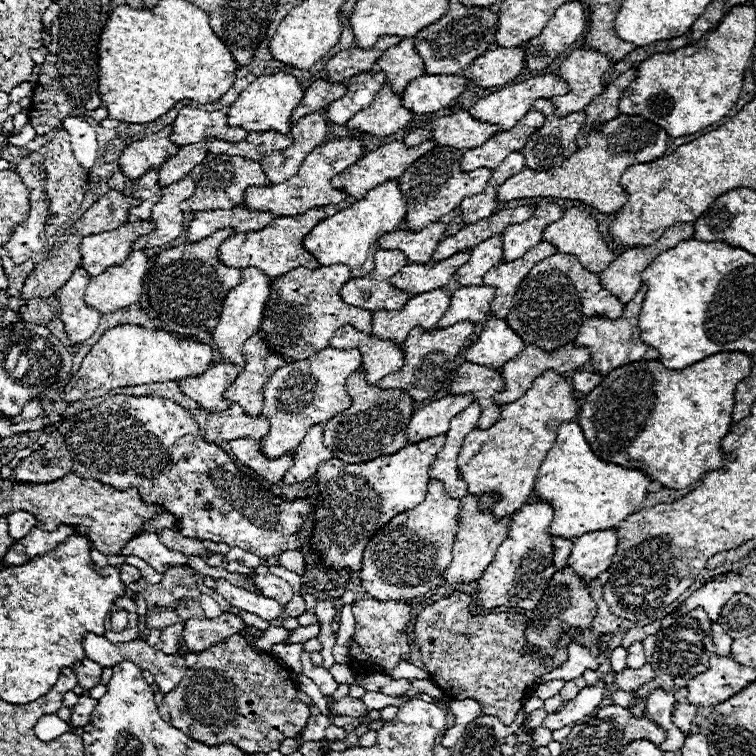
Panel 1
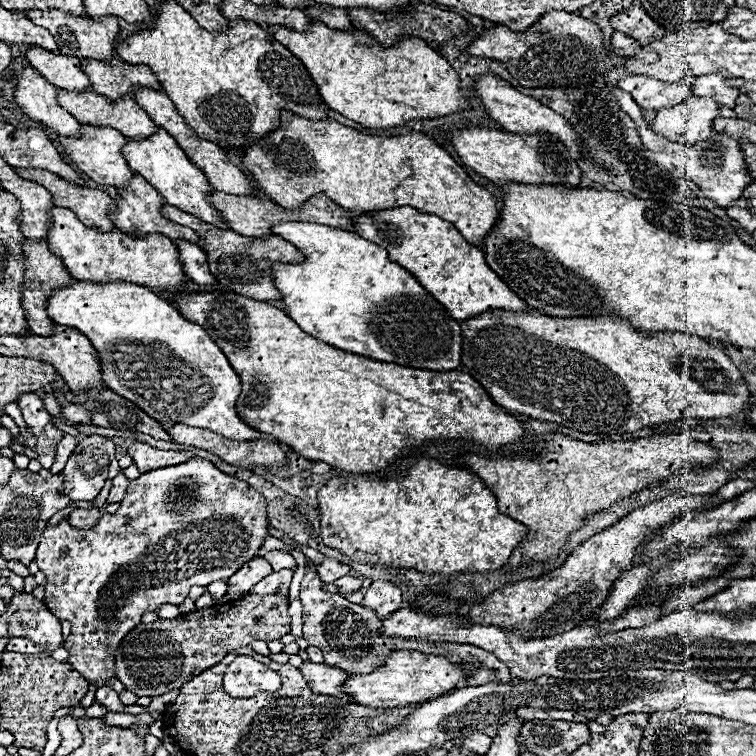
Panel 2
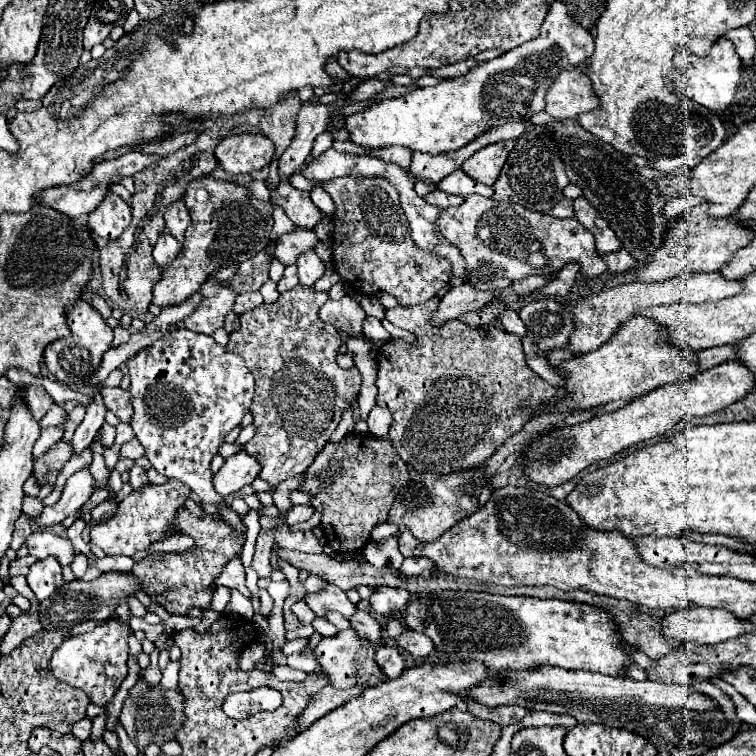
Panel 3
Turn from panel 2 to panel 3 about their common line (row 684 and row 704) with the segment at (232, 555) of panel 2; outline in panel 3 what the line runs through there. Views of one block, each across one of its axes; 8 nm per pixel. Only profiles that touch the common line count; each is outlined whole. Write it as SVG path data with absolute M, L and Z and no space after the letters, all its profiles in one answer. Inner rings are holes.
M108 620L104 626L98 626L94 632L72 636L62 642L62 646L52 654L50 668L54 676L74 688L80 688L88 694L90 702L104 706L112 700L122 680L128 676L128 634L130 628Z

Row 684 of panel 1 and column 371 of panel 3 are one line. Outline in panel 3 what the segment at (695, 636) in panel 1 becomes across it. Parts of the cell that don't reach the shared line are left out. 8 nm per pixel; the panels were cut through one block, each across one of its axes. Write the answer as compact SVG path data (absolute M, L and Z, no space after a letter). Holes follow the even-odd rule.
M352 628L340 630L334 636L322 638L314 652L316 652L316 658L318 658L320 670L328 674L330 684L334 688L342 690L342 688L352 688L356 684L360 688L370 688L370 686L376 686L376 684L384 682L384 674L378 668L378 664L374 662L374 652L376 652L374 646L368 640L362 640Z

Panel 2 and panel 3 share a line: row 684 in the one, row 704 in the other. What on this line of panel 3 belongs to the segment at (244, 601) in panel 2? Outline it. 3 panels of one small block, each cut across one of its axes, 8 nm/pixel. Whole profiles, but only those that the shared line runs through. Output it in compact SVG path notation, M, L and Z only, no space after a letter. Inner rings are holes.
M138 682L130 690L130 694L124 702L120 722L122 722L124 730L128 732L130 740L138 746L138 750L146 750L146 746L150 742L164 744L166 740L172 740L176 736L178 728L182 728L182 722L184 722L184 710L182 708L184 708L184 700L178 692L178 688L164 690L160 694L148 694L148 684Z

